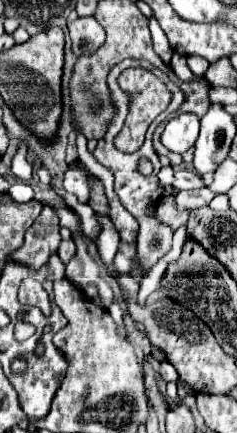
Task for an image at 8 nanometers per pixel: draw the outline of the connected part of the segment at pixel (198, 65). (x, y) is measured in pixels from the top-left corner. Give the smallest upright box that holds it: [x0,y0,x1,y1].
[188,57,210,77]

